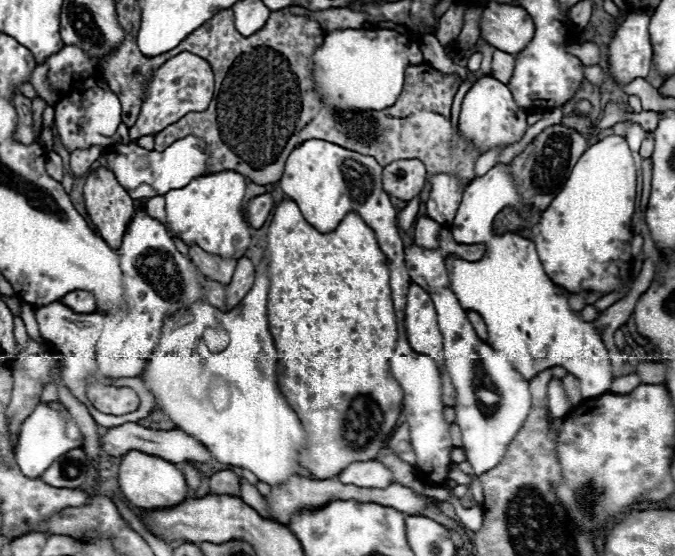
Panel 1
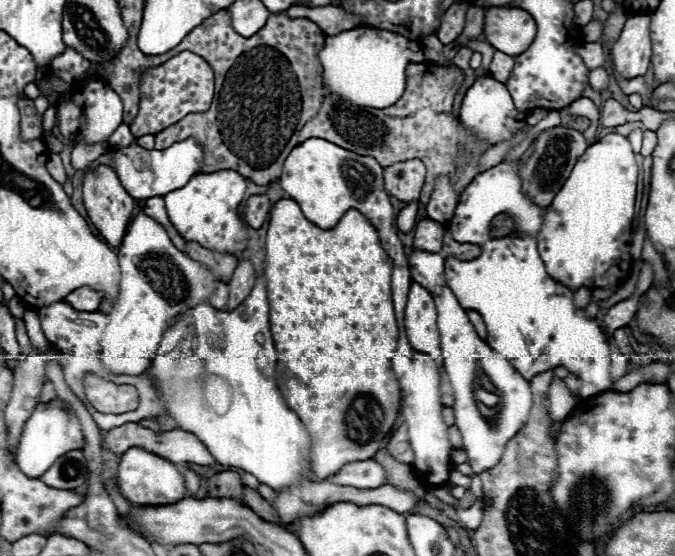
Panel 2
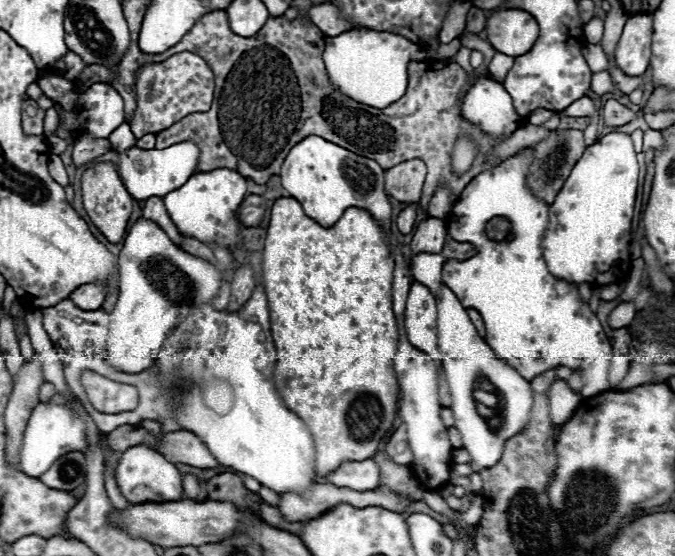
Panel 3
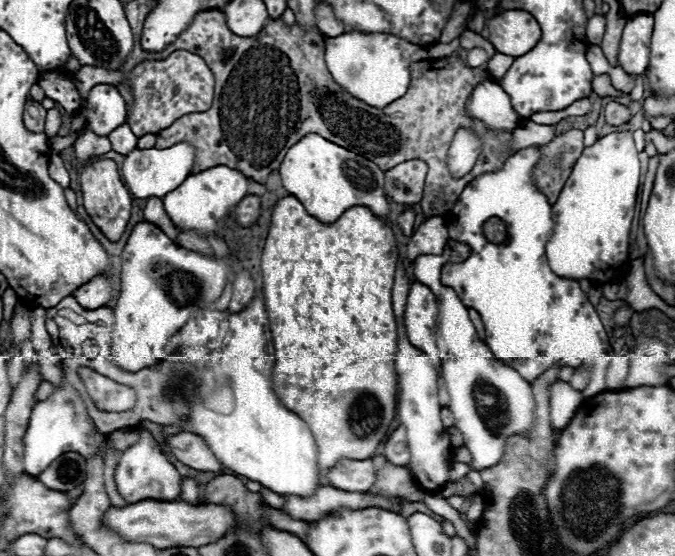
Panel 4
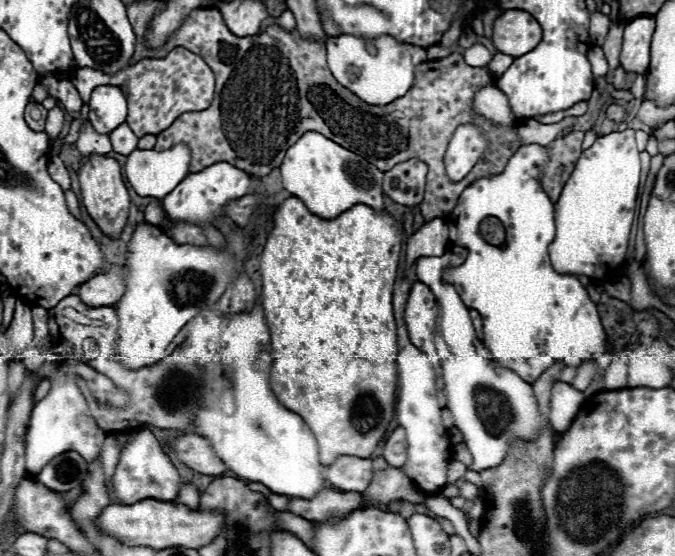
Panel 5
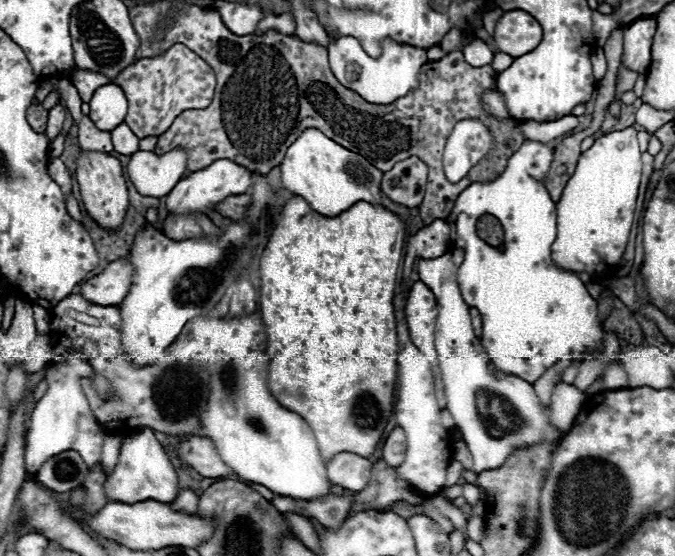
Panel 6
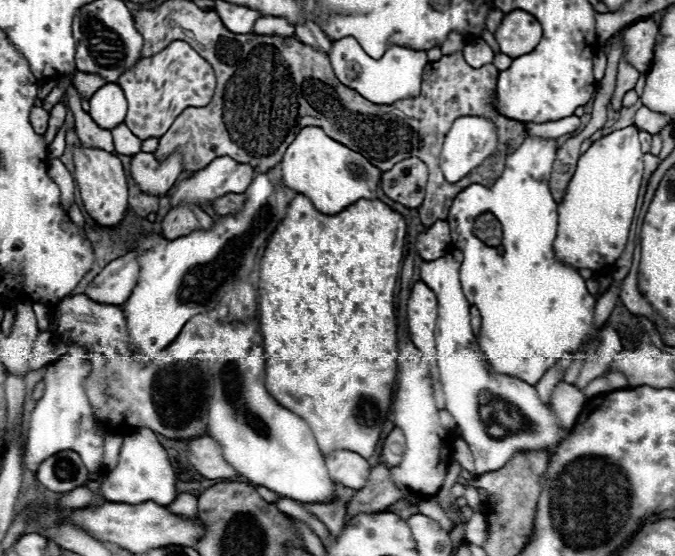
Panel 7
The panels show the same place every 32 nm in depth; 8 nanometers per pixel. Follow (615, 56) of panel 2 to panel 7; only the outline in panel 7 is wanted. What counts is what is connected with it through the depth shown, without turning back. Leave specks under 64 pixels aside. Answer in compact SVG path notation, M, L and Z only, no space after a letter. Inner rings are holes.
M642 18L640 22L634 22L632 26L626 28L624 32L624 44L628 48L626 58L636 70L640 72L648 70L654 56L656 36L658 36L658 26L648 18Z

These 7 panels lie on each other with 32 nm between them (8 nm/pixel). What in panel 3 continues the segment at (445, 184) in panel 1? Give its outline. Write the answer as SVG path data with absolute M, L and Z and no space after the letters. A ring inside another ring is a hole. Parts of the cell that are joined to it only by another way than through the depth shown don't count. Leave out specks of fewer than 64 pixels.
M440 186L440 190L436 190L436 194L434 194L432 202L430 202L430 210L428 212L430 212L430 216L444 220L444 218L450 216L452 206L454 206L454 200L450 198L448 190L444 186Z

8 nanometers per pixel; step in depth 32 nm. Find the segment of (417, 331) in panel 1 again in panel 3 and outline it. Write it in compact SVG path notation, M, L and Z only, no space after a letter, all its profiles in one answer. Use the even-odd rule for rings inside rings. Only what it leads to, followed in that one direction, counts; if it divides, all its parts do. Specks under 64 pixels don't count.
M418 282L410 286L404 316L410 344L422 354L428 354L428 358L440 366L440 354L436 346L436 300L426 286Z

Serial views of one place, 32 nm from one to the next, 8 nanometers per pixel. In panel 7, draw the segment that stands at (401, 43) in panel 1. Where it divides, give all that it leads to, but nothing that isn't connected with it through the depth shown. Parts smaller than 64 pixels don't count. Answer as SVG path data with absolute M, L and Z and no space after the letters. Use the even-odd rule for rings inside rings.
M342 38L332 42L330 62L338 80L344 86L356 90L360 96L364 96L372 104L390 106L398 100L414 98L420 94L422 72L424 72L424 66L428 64L428 58L426 58L426 52L410 50L404 46L392 46L386 50L386 54L380 60L374 60L360 48L360 44L354 38Z

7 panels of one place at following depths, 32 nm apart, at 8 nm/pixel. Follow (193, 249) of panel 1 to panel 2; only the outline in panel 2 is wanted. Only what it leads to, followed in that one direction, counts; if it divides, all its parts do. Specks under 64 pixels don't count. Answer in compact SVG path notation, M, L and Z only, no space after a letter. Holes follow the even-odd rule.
M186 242L186 252L196 258L198 262L202 262L204 266L208 266L222 282L228 282L238 260L230 254L224 254L224 252L214 252L214 250L208 250L204 246L200 246L198 242Z

